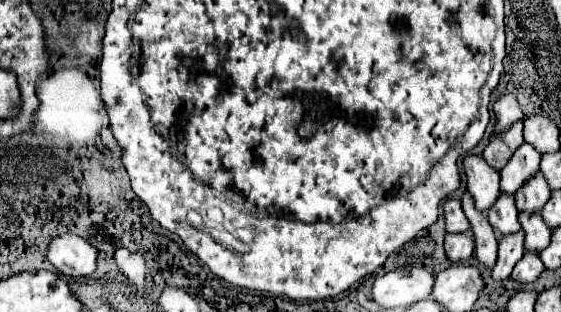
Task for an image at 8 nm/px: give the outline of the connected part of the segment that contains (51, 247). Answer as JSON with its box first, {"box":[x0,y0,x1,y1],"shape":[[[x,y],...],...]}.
{"box":[48,233,96,277],"shape":[[[74,233],[56,235],[48,243],[48,261],[70,277],[86,277],[96,269],[96,249]]]}

